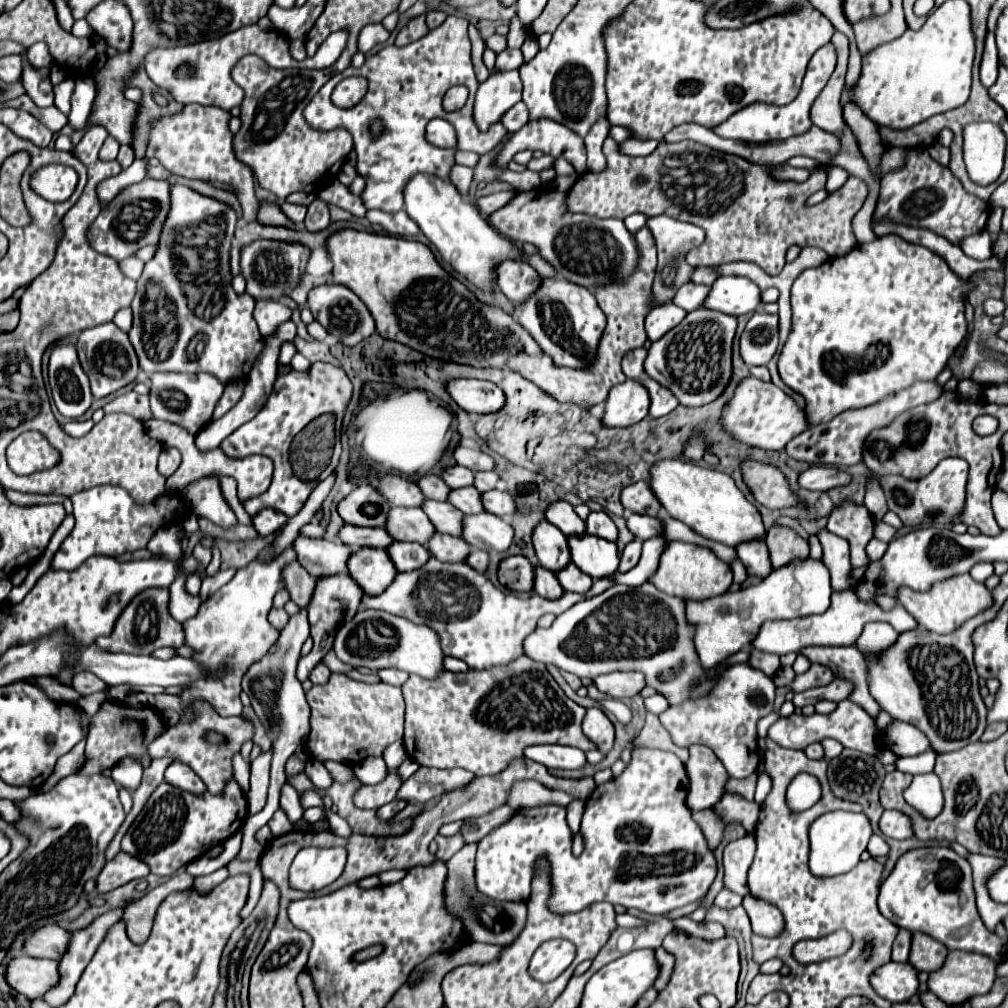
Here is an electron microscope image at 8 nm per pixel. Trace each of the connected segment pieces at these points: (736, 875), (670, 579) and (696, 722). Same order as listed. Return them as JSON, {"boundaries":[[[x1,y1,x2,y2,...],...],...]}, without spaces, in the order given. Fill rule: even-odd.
{"boundaries":[[[745,835,743,839,731,841,723,849,723,869,725,869,725,889,745,897,747,895,747,871,755,855,755,839]],[[671,541,665,547,661,561,659,561,659,569,651,577,651,583,659,591,681,597,681,599,695,599,695,601,723,595,727,587,731,585,731,581,733,581,731,567,725,561,721,561,709,547,683,543,683,541]],[[737,663,723,673,707,699,693,699,679,707,669,707,659,715,659,719,671,733,675,745,707,745,721,759,731,777,749,777,757,771,761,761,757,747,757,721,773,711,775,691,777,685,773,677,763,675,763,671,755,671,749,663]]]}

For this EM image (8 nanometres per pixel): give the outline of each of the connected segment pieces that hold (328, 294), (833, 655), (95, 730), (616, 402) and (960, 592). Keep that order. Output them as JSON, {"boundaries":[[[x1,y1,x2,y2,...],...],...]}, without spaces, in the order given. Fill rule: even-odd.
{"boundaries":[[[319,285,313,287,309,293,309,301,307,307,311,309,313,317,333,335,341,337,341,343,345,345,357,345,359,341,367,339,373,331,375,331,375,321,371,317,371,313,367,311,367,307,363,305,363,301,347,287,343,285]],[[855,645,851,647,807,647,801,651,811,663,823,663,831,667,837,677,853,683,853,691,849,701,861,705,873,719,877,719,881,707,875,703,867,689,867,667,863,663,863,655]],[[103,703,101,709,91,719,87,749,85,749,85,763,79,769,79,773,83,773,83,775,103,773,105,769,111,769,125,757,133,757,143,767,149,767,151,755,149,755,147,747,157,737,161,737,165,729,167,727,165,727,161,715,157,711,153,711,151,707,127,709,127,705,121,705,121,703]],[[627,379,615,385,607,397,607,409,603,415,603,425,607,427,629,427,639,423,649,413,649,395,641,381]],[[959,575,959,577,945,579,941,583,935,583,925,593,917,593,913,589,901,587,897,601,915,617,919,627,933,631,933,633,939,633,939,635,947,635,949,631,959,629,967,619,983,613,987,607,993,605,991,591,983,583,973,581,971,575]]]}

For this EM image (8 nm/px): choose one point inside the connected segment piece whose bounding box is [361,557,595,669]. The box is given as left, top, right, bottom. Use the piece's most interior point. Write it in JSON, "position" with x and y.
{"position":[478,623]}

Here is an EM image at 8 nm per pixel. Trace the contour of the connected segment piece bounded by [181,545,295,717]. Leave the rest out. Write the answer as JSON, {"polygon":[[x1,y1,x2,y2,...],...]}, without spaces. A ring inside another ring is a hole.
{"polygon":[[289,545,283,549,277,557,269,561,253,559,247,567,239,569,235,577,223,585,213,597,201,603,199,613,183,623,187,645,195,649,195,659,203,663,207,669,217,669,221,663,227,663,229,669,225,671,223,679,211,681,211,679,199,679,189,685,187,691,181,693,183,701,195,701,205,699,209,701,215,711,223,717,241,715,241,677,249,669,251,663,259,661,279,639,279,631,269,623,267,615,273,609,273,595,283,587,283,567,287,563,295,561,295,549]]}

